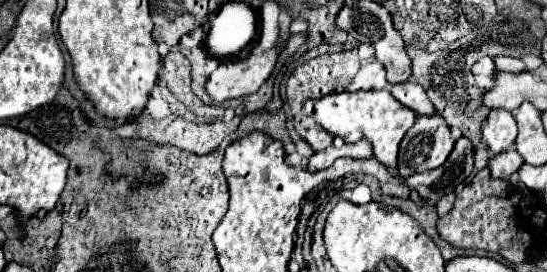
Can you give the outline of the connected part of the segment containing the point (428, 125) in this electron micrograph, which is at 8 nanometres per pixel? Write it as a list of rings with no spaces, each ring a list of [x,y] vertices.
[[[439,114],[417,116],[415,124],[399,144],[397,168],[399,176],[407,178],[413,172],[425,172],[441,166],[453,150],[449,126]]]

